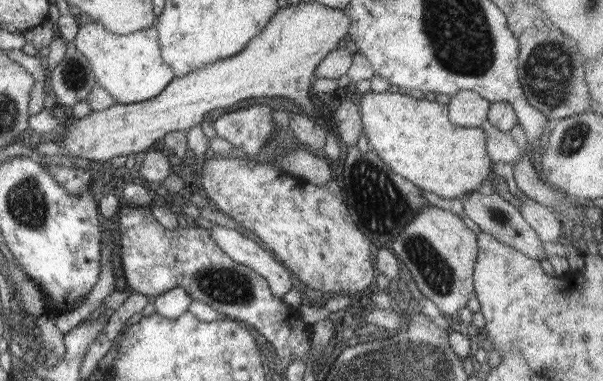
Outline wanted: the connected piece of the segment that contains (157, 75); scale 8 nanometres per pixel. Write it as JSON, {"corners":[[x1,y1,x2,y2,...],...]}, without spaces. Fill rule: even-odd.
{"corners":[[85,20,71,43,89,63,96,84,113,97,115,104,127,105,157,97,174,79,174,72,161,59,157,35,152,26,128,35,116,35,99,23]]}

